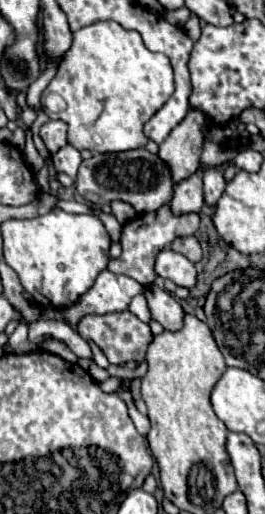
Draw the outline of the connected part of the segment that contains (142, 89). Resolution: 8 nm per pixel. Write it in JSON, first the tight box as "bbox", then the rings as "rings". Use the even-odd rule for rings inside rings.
{"bbox":[41,20,173,152],"rings":[[[113,20],[95,22],[91,26],[73,32],[73,44],[63,54],[59,70],[49,86],[41,94],[43,112],[53,120],[63,120],[69,126],[69,142],[77,150],[91,152],[123,152],[133,148],[143,148],[147,138],[143,136],[143,124],[169,100],[173,94],[173,70],[165,54],[157,54],[145,48],[143,38],[137,30],[127,30]],[[47,96],[57,96],[61,104],[53,110],[45,106]]]}

